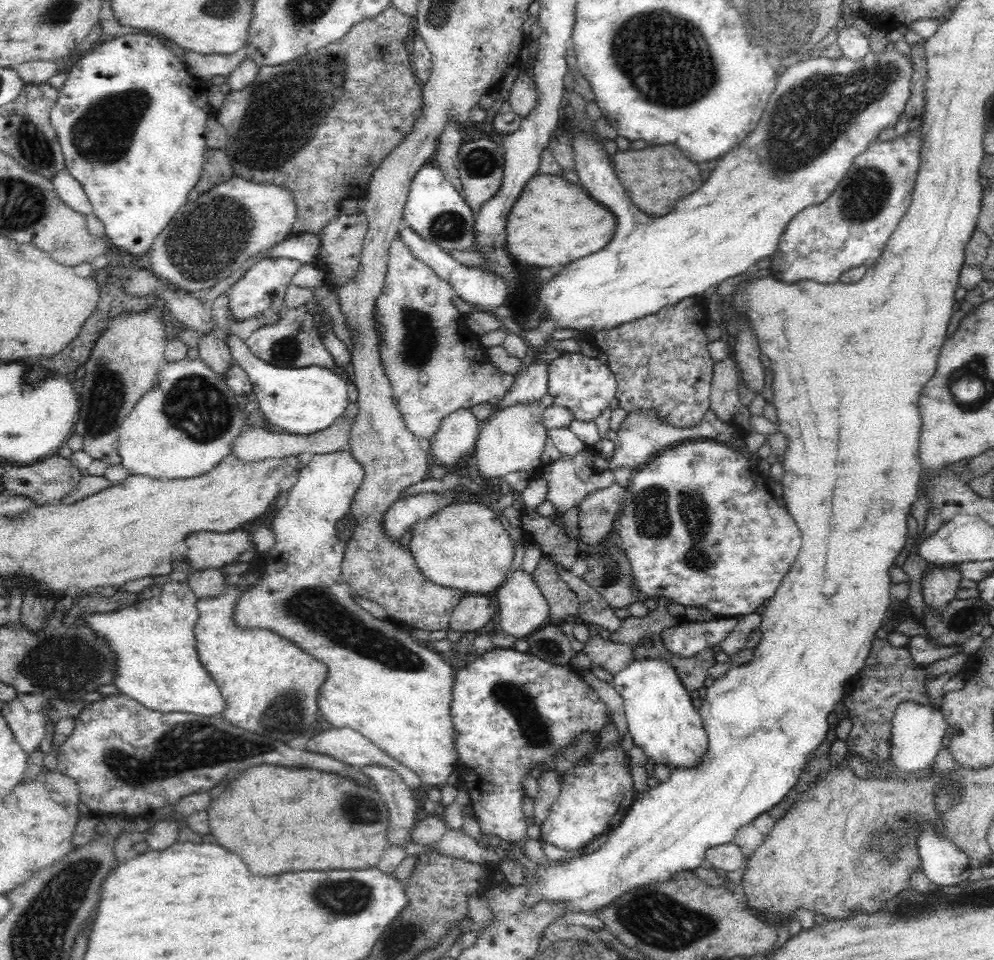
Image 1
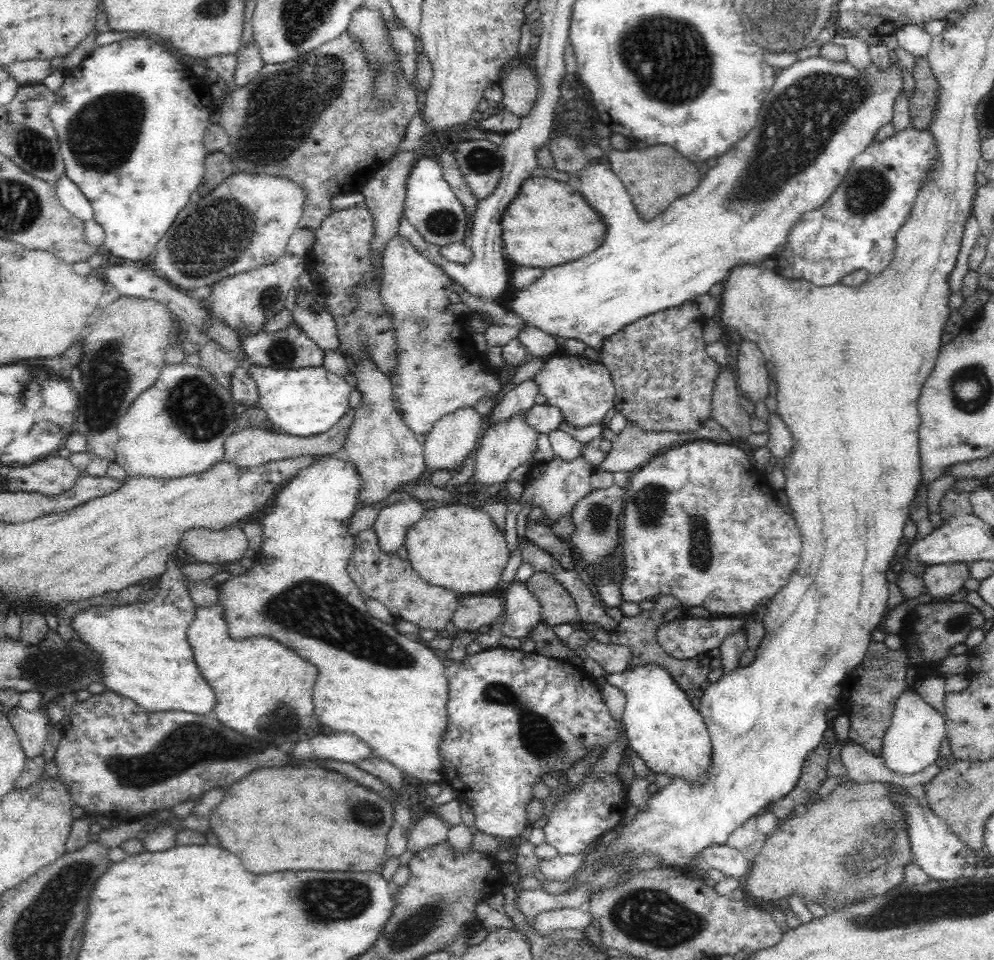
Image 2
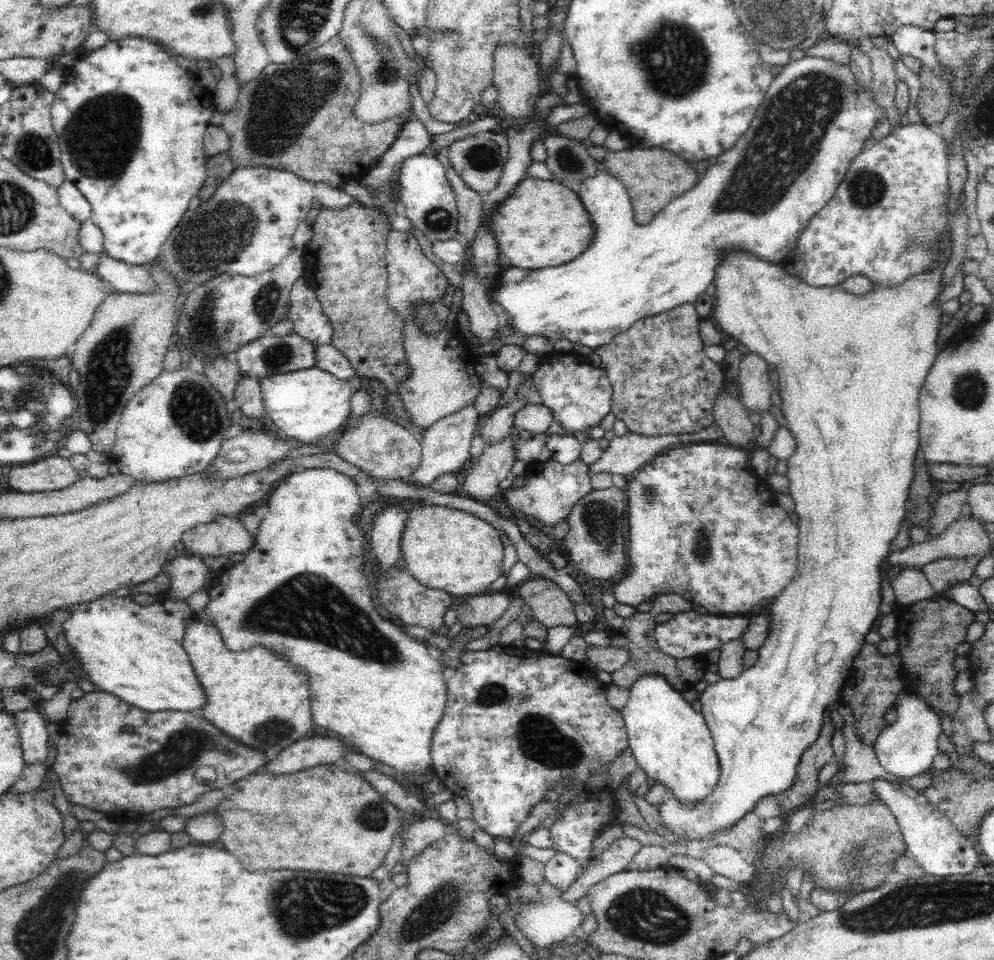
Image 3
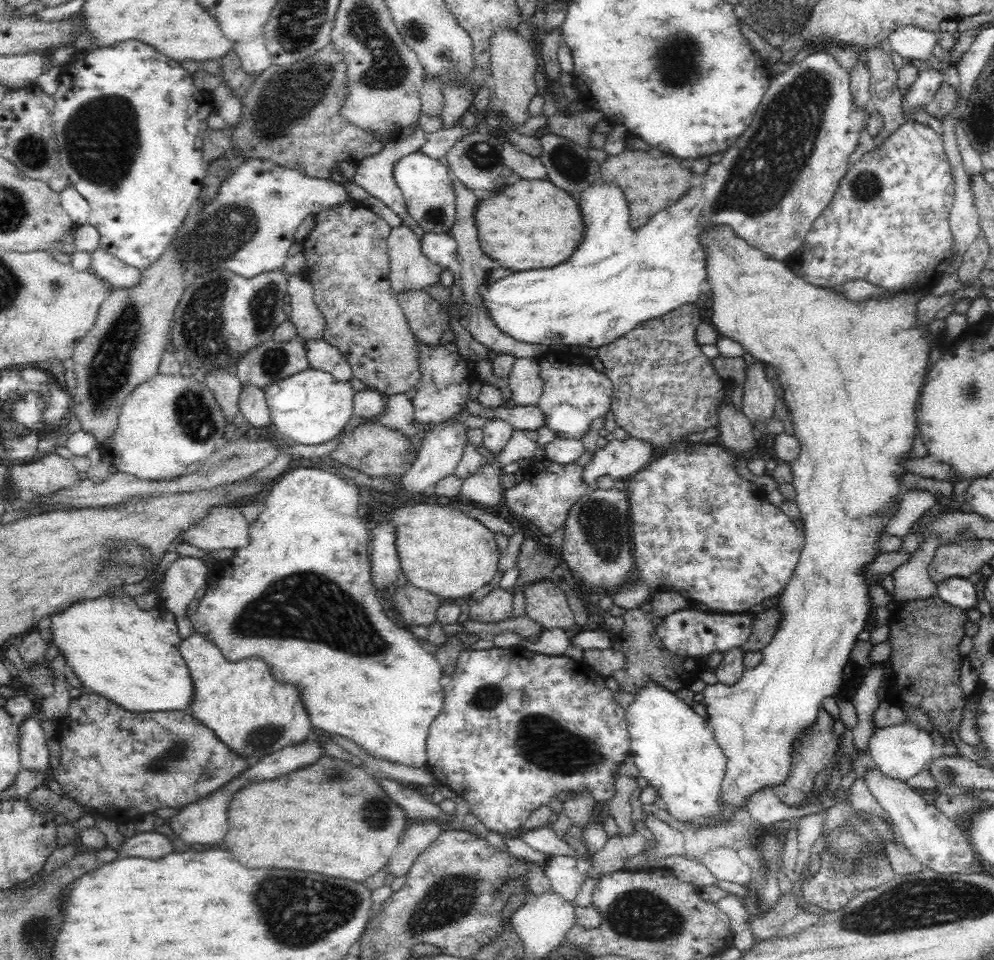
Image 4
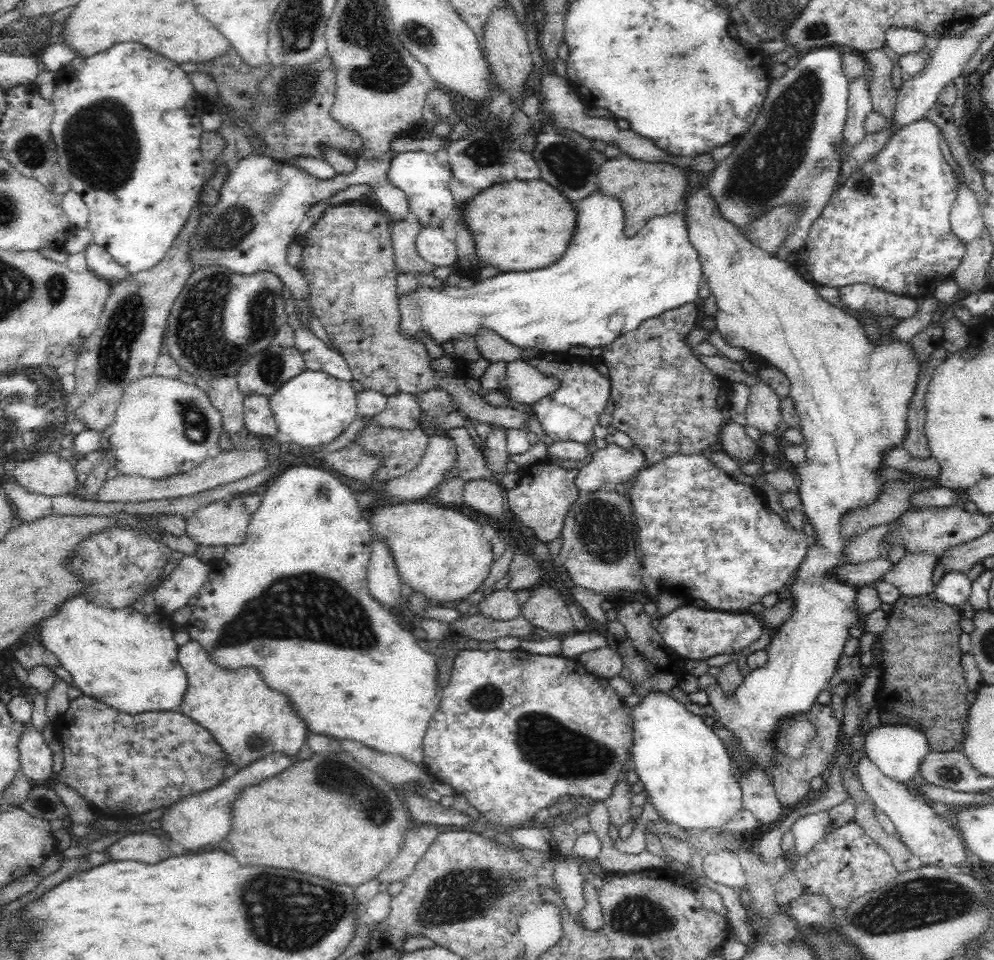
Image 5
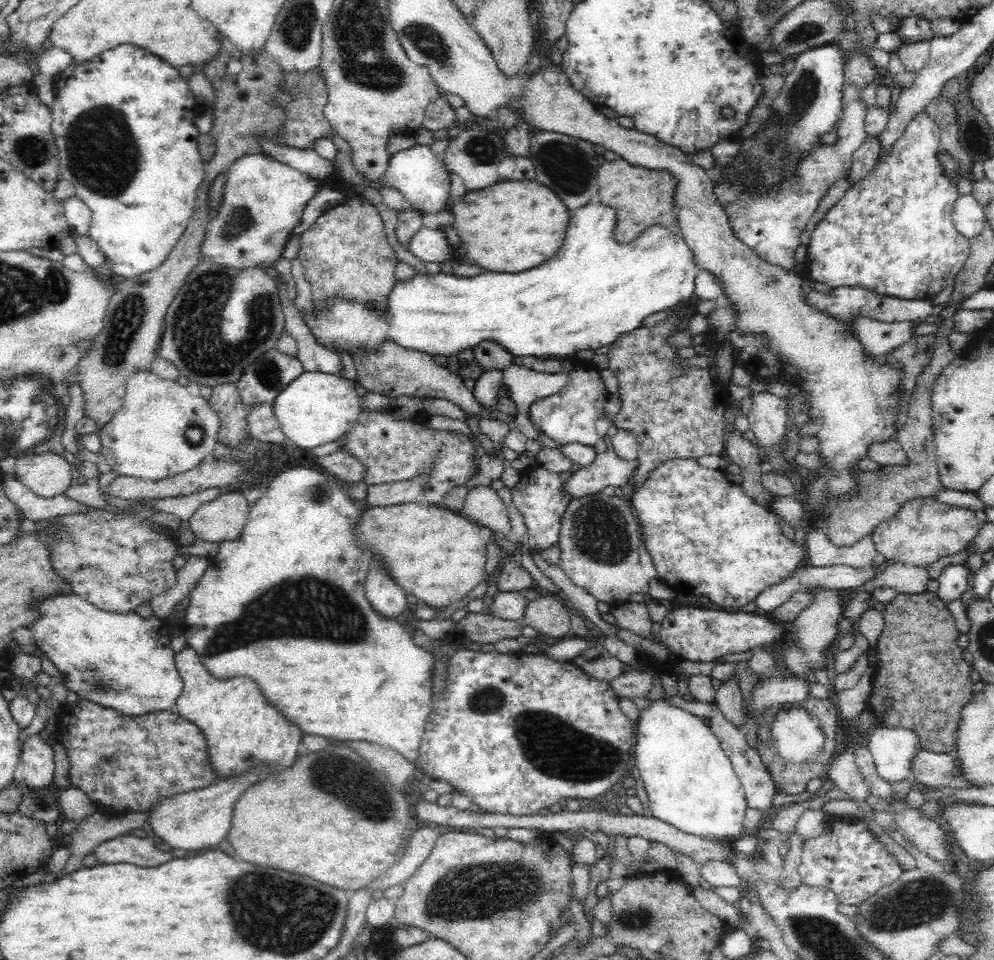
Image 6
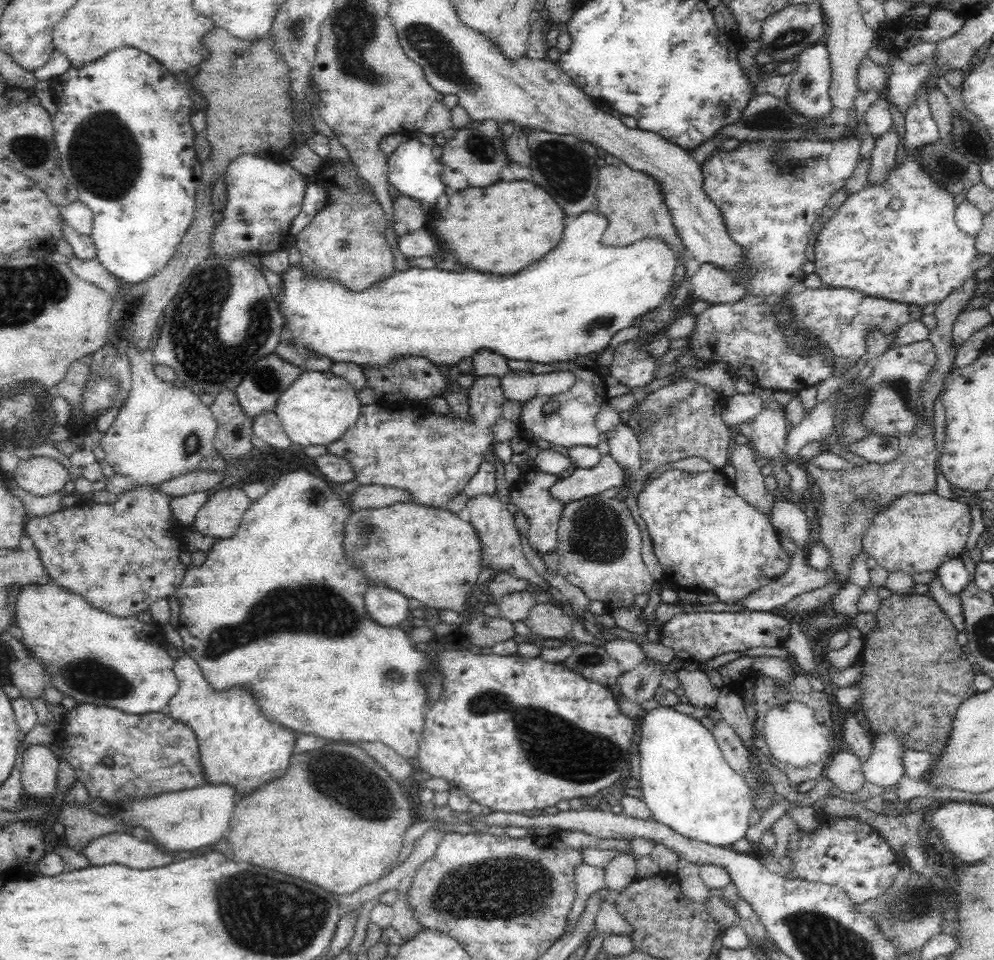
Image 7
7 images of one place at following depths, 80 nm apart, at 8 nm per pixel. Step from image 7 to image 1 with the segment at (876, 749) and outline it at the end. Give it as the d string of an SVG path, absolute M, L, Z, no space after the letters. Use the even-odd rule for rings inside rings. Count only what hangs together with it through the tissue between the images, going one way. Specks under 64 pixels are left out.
M904 700L895 709L890 728L890 760L901 772L918 772L928 768L943 749L942 740L949 728L942 713L934 706Z

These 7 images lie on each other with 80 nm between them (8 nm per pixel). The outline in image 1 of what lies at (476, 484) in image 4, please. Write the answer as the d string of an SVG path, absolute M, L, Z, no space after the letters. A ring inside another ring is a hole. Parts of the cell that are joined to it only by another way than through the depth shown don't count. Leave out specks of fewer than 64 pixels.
M540 402L529 405L510 405L509 408L496 410L492 417L483 423L475 442L475 456L479 474L486 480L502 478L510 472L527 470L535 473L542 465L540 454L546 442L547 429L543 427L543 406Z

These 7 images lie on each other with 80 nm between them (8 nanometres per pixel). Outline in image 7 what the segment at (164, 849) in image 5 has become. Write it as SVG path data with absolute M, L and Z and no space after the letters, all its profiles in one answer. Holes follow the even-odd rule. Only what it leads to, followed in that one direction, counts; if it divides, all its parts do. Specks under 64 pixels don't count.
M110 832L98 838L90 838L88 844L82 848L82 855L86 857L88 866L104 866L105 864L123 864L130 868L160 868L160 864L170 864L174 858L156 844L140 841L128 832Z

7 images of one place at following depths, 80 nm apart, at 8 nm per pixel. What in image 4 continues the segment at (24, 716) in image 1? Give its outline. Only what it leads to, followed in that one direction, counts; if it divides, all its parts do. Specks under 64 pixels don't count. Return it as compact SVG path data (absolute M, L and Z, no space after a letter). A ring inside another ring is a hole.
M32 715L19 721L19 762L23 770L50 776L50 754L40 723Z

